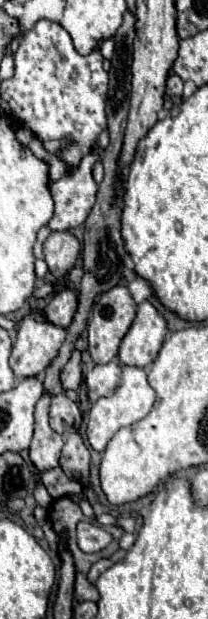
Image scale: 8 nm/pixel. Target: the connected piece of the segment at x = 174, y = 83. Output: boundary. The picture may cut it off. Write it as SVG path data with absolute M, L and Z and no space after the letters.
M176 73L170 75L168 81L166 81L166 93L168 93L168 95L178 95L178 97L180 97L180 95L182 95L182 83L184 83L184 81L182 81Z

